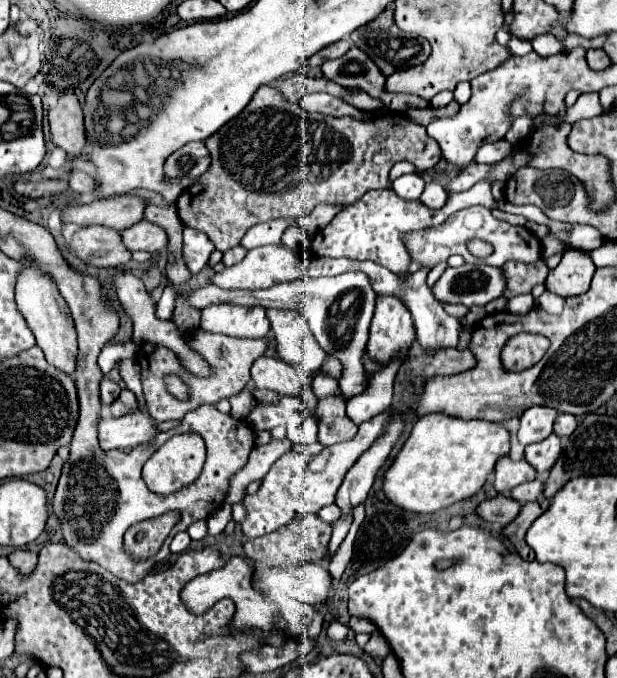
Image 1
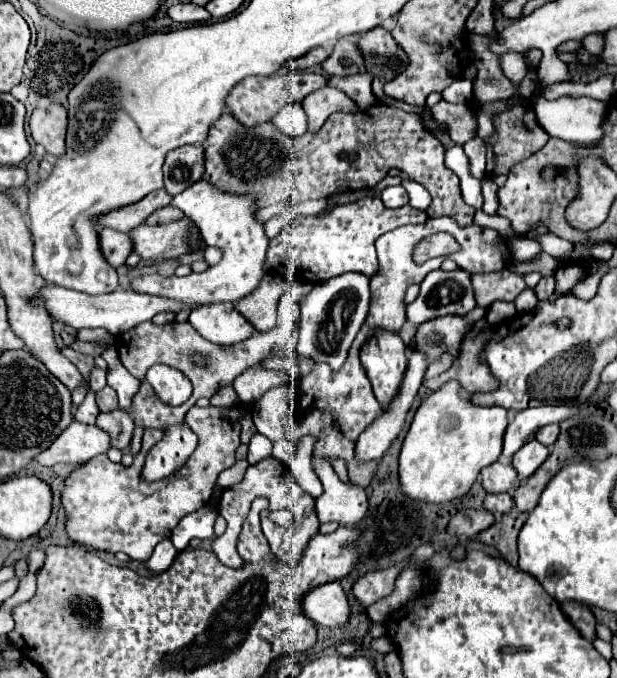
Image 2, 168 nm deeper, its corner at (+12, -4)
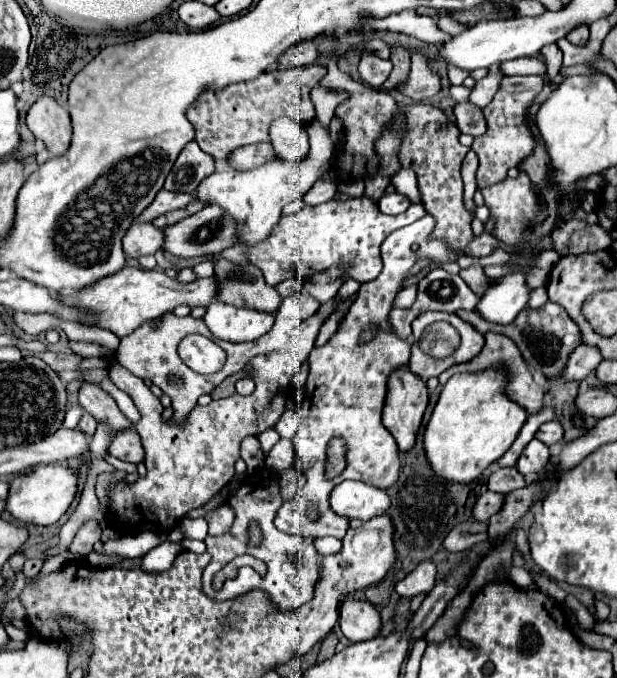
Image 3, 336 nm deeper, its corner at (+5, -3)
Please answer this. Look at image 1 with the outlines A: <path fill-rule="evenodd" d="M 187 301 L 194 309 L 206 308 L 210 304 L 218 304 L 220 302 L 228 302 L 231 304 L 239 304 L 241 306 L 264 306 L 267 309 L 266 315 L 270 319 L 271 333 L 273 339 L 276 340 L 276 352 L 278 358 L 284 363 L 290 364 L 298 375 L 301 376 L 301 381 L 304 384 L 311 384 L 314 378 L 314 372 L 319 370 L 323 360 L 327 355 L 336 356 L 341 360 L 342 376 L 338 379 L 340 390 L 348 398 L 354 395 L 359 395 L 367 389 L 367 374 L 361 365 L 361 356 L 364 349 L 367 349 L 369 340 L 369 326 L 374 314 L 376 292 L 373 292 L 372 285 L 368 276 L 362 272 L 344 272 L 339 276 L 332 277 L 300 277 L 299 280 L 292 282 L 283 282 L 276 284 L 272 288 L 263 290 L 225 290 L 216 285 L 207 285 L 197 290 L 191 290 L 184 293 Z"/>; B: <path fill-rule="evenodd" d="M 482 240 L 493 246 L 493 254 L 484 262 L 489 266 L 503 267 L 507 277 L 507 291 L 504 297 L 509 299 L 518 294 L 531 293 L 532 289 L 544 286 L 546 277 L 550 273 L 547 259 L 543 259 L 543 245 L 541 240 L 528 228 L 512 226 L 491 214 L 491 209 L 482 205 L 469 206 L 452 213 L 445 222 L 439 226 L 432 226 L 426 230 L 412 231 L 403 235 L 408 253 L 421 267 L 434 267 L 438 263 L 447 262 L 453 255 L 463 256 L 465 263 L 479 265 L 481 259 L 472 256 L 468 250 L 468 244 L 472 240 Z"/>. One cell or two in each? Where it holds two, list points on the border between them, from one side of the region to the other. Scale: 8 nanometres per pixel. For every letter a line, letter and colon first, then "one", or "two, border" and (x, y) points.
A: two, border (267, 309), (275, 307), (297, 310), (307, 322), (311, 334), (317, 343), (327, 354)
B: two, border (542, 258), (534, 262), (509, 260), (503, 266)

